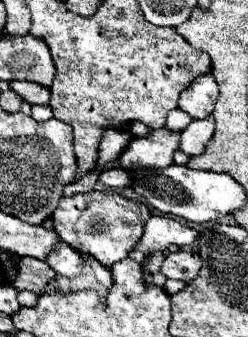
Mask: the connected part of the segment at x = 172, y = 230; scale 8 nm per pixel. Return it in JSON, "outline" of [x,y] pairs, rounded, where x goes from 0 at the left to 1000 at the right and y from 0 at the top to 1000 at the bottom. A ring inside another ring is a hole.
{"outline":[[[609,644],[585,668],[577,703],[552,721],[552,733],[520,751],[528,769],[577,780],[577,769],[617,745],[657,745],[690,721],[778,721],[794,703],[794,685],[778,674],[754,674],[746,662],[690,650],[690,644]]]}

